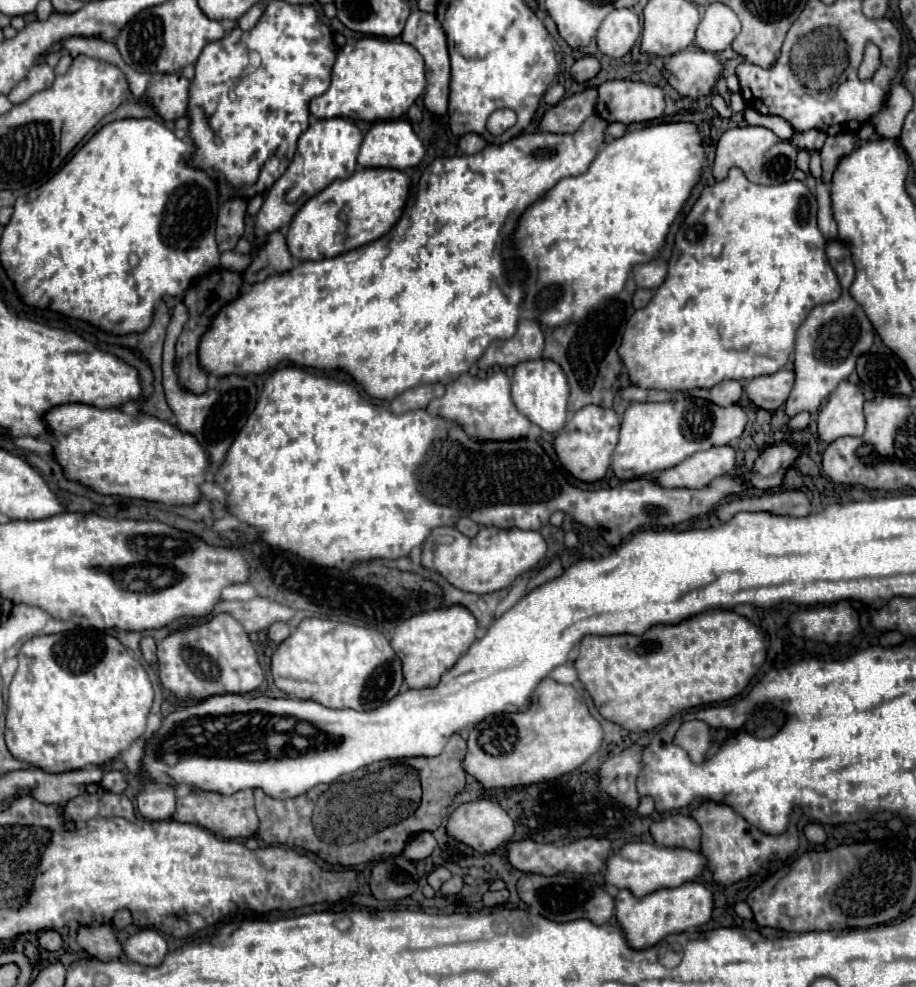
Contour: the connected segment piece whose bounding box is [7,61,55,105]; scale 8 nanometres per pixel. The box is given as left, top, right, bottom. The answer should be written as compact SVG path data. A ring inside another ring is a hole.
M39 61L39 63L35 63L35 65L29 69L27 77L11 89L11 93L9 93L7 97L9 97L9 101L11 101L13 105L23 103L23 101L29 99L33 93L51 87L53 79L55 79L55 71L53 71L45 61Z

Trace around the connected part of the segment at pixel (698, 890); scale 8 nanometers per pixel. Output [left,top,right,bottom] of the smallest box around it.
[615,883,713,949]

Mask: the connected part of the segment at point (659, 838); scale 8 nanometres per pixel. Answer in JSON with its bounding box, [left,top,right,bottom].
[649,815,701,849]

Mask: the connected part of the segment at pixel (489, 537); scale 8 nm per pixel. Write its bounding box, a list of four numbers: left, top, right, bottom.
[423,527,547,593]

